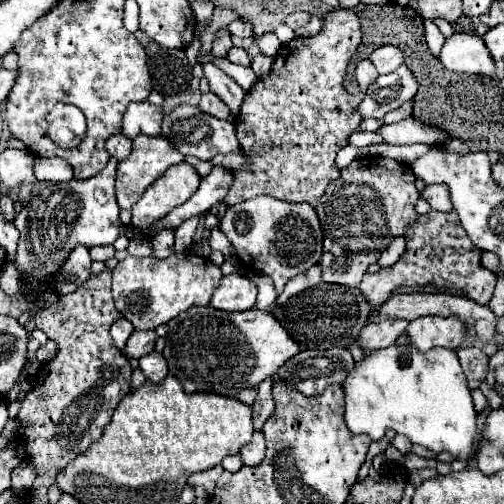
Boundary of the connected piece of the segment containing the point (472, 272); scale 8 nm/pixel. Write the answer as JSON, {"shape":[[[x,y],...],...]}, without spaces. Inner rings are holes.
{"shape":[[[429,211],[425,215],[419,215],[405,231],[407,249],[401,255],[401,259],[389,267],[381,269],[377,273],[367,273],[359,285],[363,295],[367,295],[371,309],[381,307],[395,291],[395,287],[423,287],[423,285],[437,285],[447,289],[461,289],[469,299],[487,305],[493,289],[495,289],[495,275],[481,265],[483,251],[475,247],[469,239],[469,235],[463,231],[463,225],[459,223],[459,217],[455,211]]]}

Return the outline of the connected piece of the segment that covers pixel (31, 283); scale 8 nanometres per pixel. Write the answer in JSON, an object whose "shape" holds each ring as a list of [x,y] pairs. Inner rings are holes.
{"shape":[[[109,159],[107,167],[91,179],[71,179],[69,183],[35,181],[29,203],[13,219],[13,225],[21,233],[15,265],[23,271],[27,289],[31,289],[31,305],[41,307],[45,301],[57,301],[57,295],[47,287],[47,283],[51,281],[53,271],[59,271],[63,259],[67,259],[75,245],[109,245],[121,235],[123,225],[119,221],[119,205],[115,201],[115,169],[117,161]]]}

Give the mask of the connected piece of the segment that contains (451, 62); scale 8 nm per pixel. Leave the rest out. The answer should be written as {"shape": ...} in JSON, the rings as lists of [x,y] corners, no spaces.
{"shape":[[[453,33],[445,39],[439,61],[459,73],[481,73],[485,77],[495,77],[495,63],[477,33]]]}

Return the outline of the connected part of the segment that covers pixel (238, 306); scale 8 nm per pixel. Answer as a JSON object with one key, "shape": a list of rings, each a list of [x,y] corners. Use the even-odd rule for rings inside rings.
{"shape":[[[231,273],[221,279],[209,305],[221,311],[247,311],[255,307],[255,299],[257,299],[255,283],[239,273]]]}

